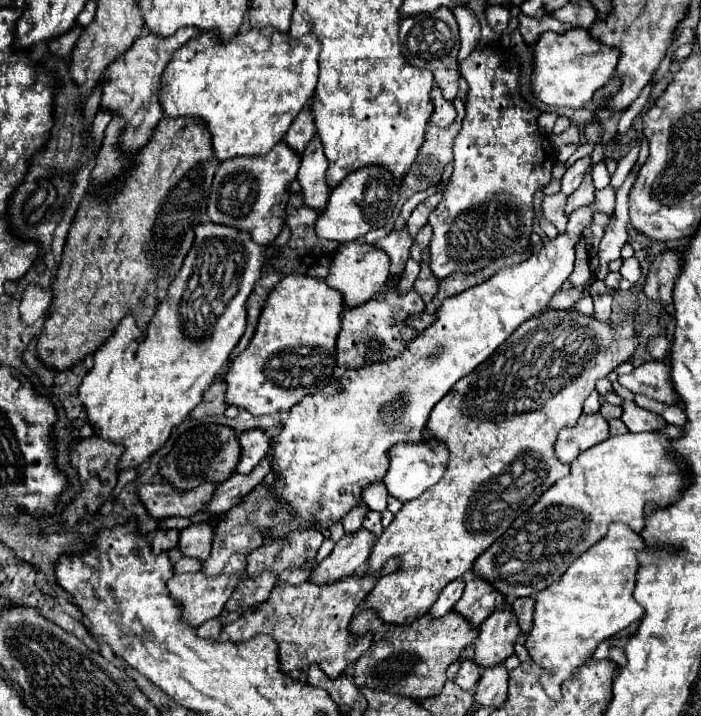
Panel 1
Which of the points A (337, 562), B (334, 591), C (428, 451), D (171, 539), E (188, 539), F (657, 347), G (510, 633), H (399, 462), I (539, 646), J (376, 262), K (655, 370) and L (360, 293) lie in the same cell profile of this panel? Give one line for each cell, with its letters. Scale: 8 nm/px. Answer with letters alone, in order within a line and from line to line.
A
B
C H
D
E
F
G
I
J L
K

